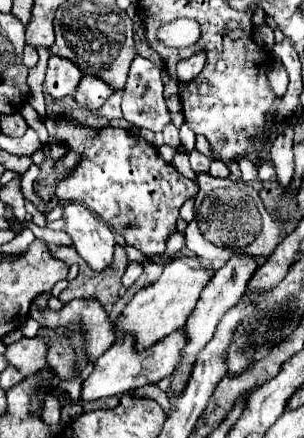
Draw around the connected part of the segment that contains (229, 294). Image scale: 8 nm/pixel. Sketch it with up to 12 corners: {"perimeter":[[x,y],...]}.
{"perimeter":[[232,256],[214,272],[186,322],[186,360],[172,376],[182,392],[194,356],[238,304],[258,256]]}

